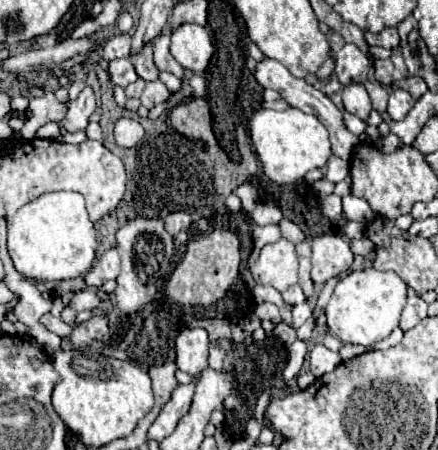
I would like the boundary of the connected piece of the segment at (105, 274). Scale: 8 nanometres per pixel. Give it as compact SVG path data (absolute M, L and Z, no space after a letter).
M111 248L85 274L85 282L87 286L101 286L105 280L115 280L117 276L119 276L119 254L115 248Z

